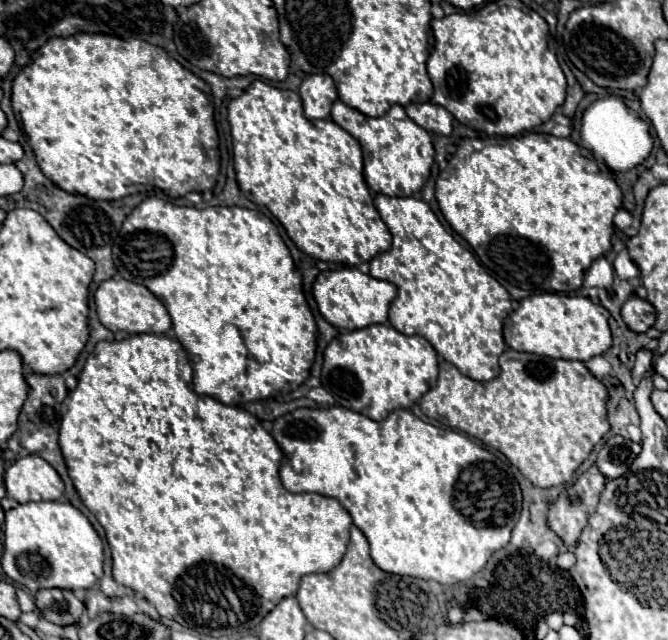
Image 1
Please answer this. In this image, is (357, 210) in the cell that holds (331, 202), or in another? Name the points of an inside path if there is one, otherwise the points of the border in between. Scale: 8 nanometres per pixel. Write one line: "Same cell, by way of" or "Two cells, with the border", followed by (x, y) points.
Same cell, by way of (347, 202), (356, 211)

